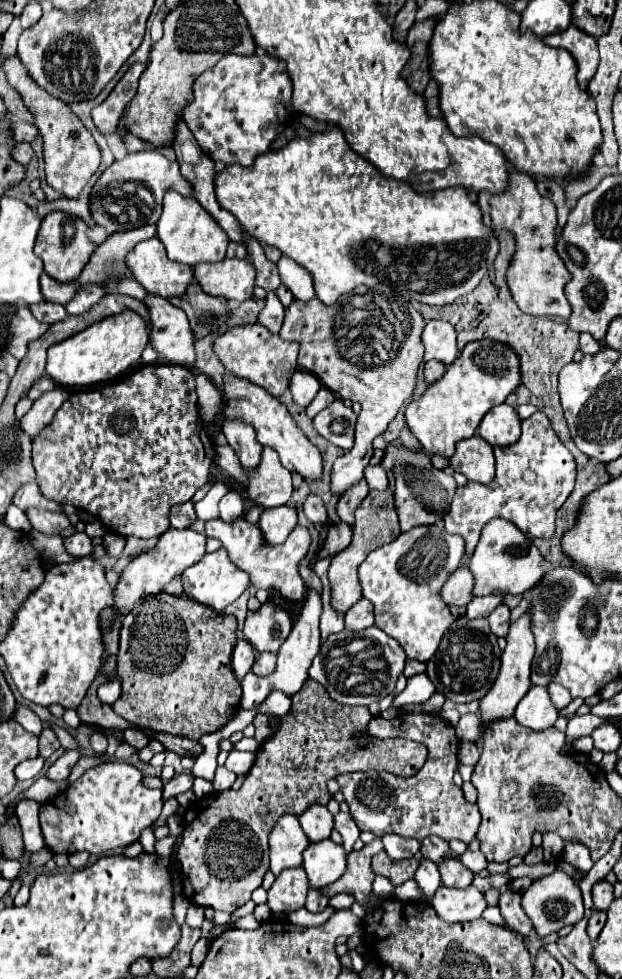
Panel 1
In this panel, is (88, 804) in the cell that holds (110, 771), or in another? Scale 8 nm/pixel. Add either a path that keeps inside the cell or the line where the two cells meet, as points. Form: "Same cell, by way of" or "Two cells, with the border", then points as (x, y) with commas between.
Same cell, by way of (102, 786)

